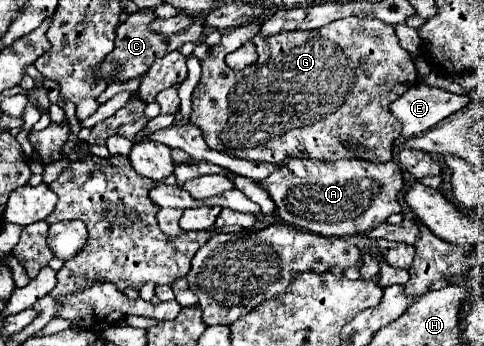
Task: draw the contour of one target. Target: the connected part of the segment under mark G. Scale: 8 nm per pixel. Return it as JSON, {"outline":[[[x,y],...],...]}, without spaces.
{"outline":[[[352,16],[352,18],[336,20],[334,24],[322,26],[314,32],[294,30],[294,32],[278,32],[274,36],[260,36],[258,34],[258,22],[250,22],[246,26],[226,30],[222,34],[222,40],[250,40],[256,46],[258,60],[252,66],[248,66],[240,72],[232,70],[232,68],[226,68],[224,56],[230,50],[228,50],[226,42],[220,42],[216,46],[212,46],[208,58],[200,62],[202,64],[202,78],[200,78],[200,82],[198,82],[198,86],[192,94],[190,124],[196,124],[202,130],[204,140],[208,142],[208,146],[212,150],[226,152],[228,156],[234,156],[234,158],[244,158],[244,160],[252,160],[252,162],[268,162],[268,164],[280,164],[286,158],[310,158],[310,160],[320,160],[320,162],[336,162],[336,160],[342,160],[342,158],[362,158],[360,152],[354,152],[354,146],[360,144],[360,146],[364,146],[364,160],[370,160],[370,162],[390,162],[392,160],[392,146],[394,146],[394,140],[400,136],[402,124],[390,114],[388,106],[390,106],[392,100],[396,100],[400,94],[404,94],[418,80],[418,72],[414,68],[414,62],[412,62],[410,54],[406,50],[402,50],[400,44],[398,44],[394,26],[384,24],[382,20],[378,20],[374,16]]]}

